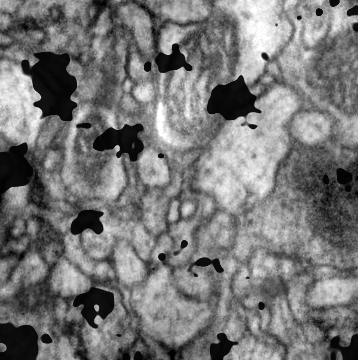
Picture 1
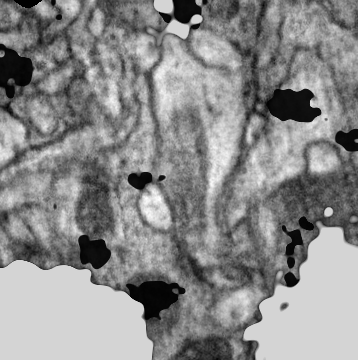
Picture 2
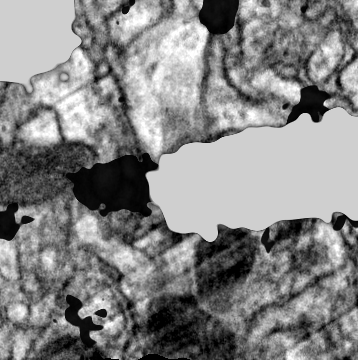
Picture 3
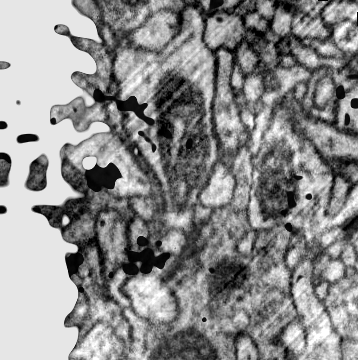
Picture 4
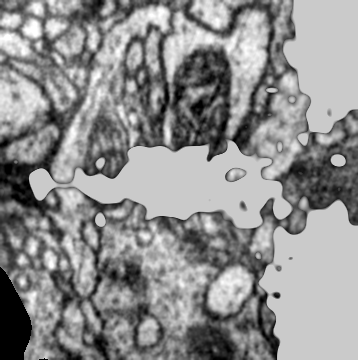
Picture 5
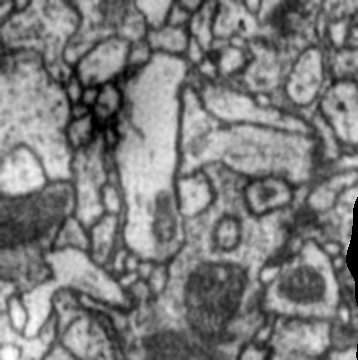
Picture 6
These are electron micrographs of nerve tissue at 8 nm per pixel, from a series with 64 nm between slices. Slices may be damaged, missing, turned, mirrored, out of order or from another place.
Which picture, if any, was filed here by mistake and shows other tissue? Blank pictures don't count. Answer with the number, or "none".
none

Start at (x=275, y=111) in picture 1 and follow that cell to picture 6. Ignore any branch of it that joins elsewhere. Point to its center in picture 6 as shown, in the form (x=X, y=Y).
(x=25, y=108)

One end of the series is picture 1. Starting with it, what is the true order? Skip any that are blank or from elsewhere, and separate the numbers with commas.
1, 5, 4, 2, 3, 6

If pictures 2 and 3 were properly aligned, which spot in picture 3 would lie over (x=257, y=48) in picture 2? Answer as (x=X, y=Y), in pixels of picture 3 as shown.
(x=102, y=10)

